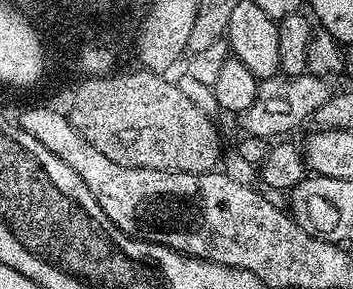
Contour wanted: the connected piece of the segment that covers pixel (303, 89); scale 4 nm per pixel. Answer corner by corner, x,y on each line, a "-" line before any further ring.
308,72
290,78
280,73
273,78
260,79
254,103
239,114
242,131
251,137
284,139
296,126
308,123
316,110
323,108
331,93
331,87
327,83
329,82
324,77
317,77

